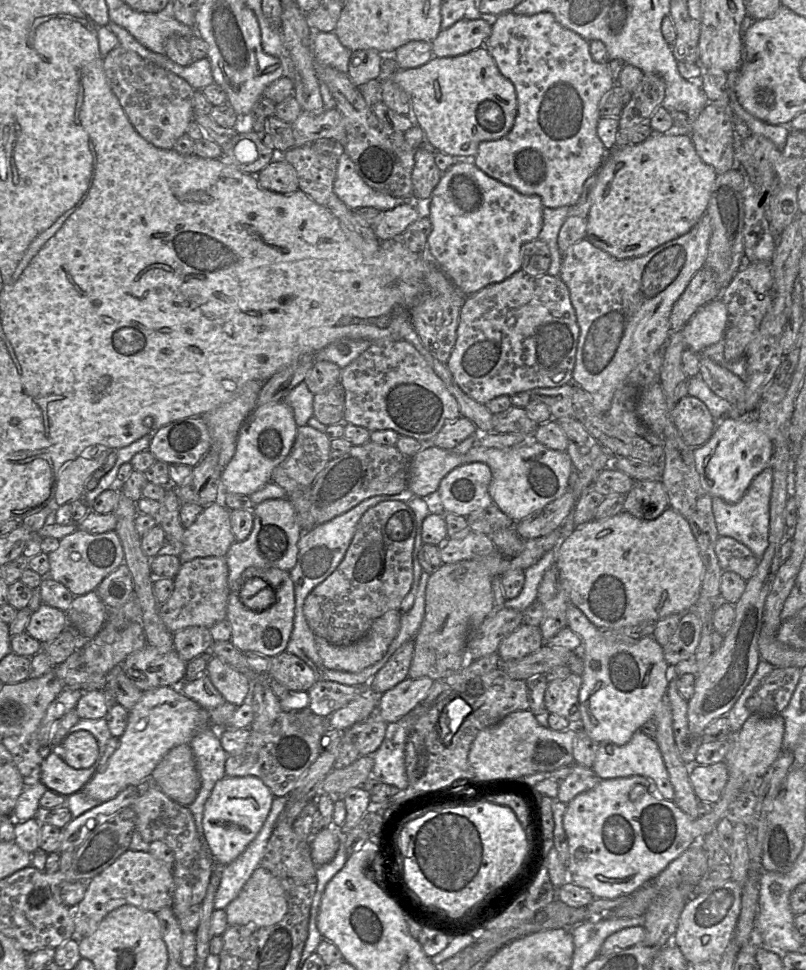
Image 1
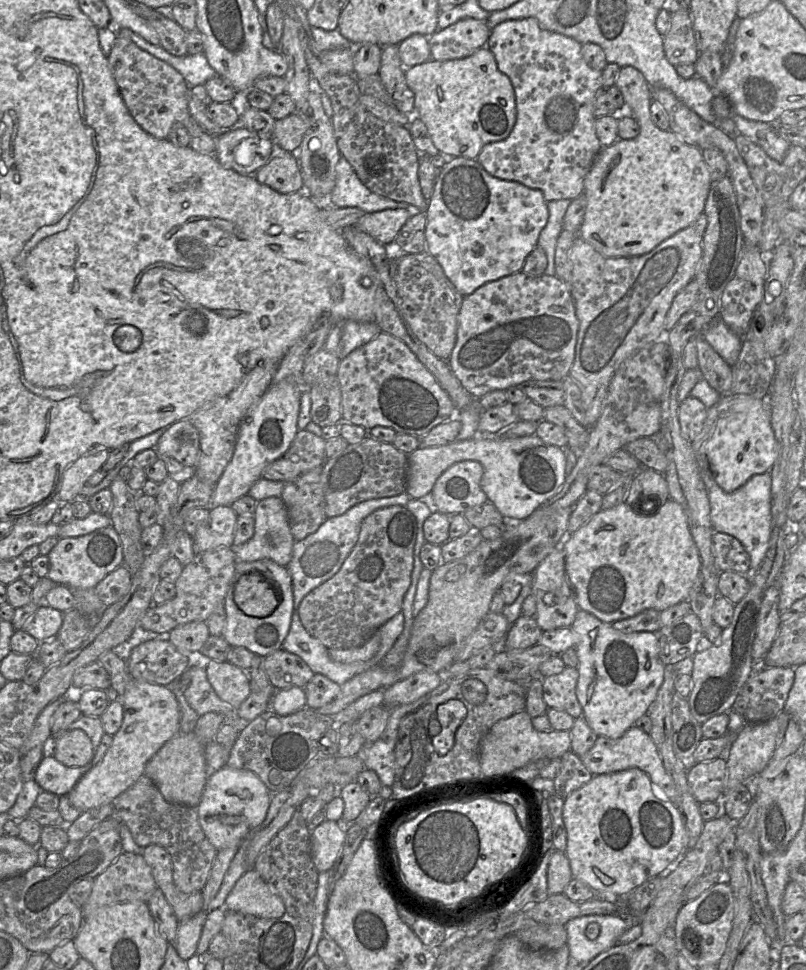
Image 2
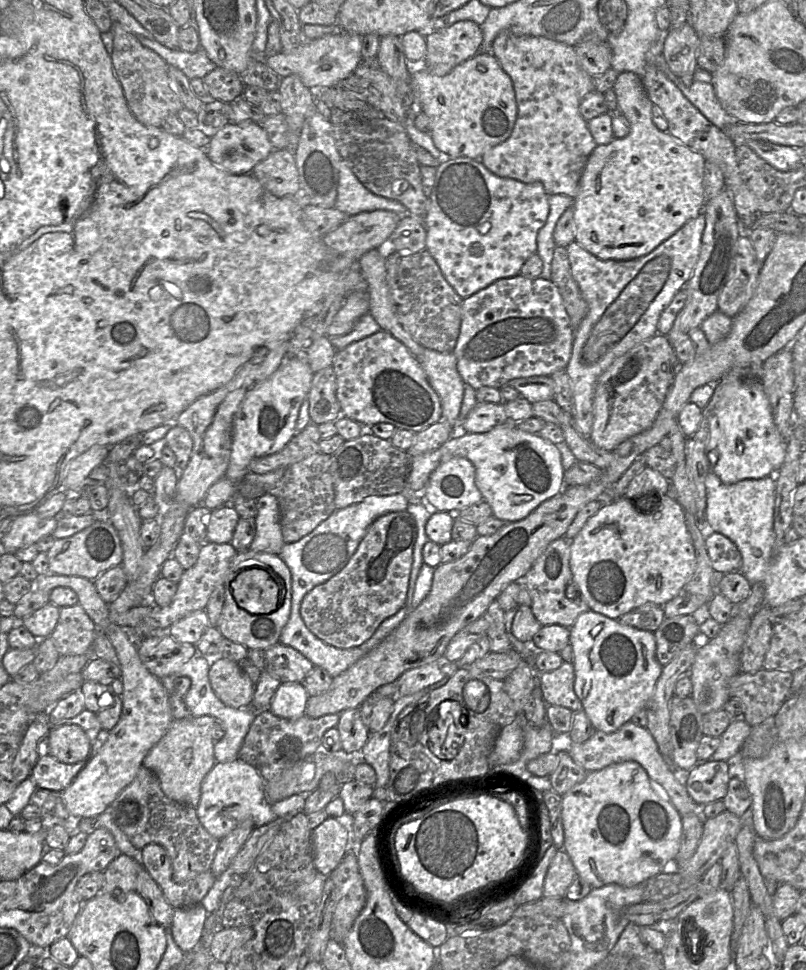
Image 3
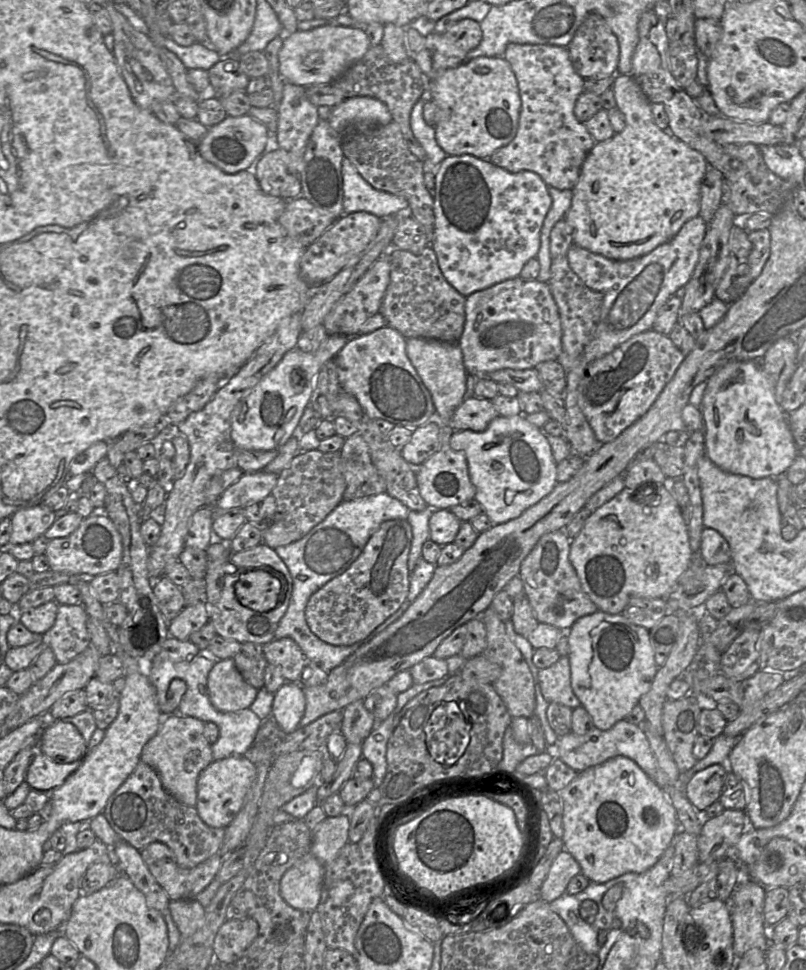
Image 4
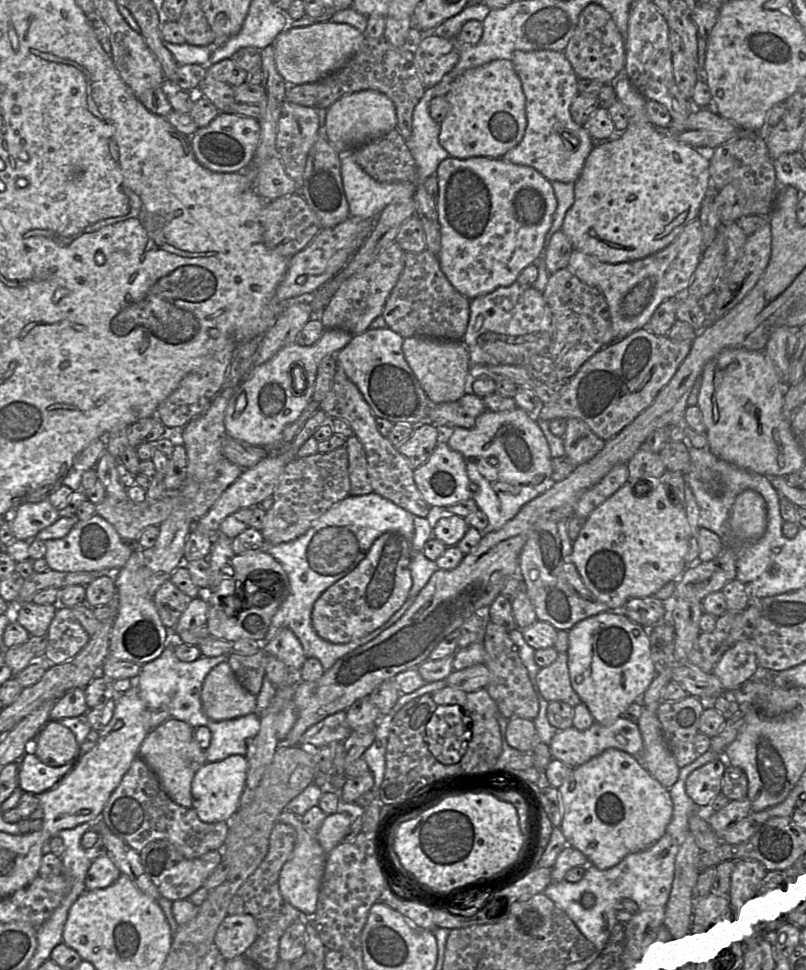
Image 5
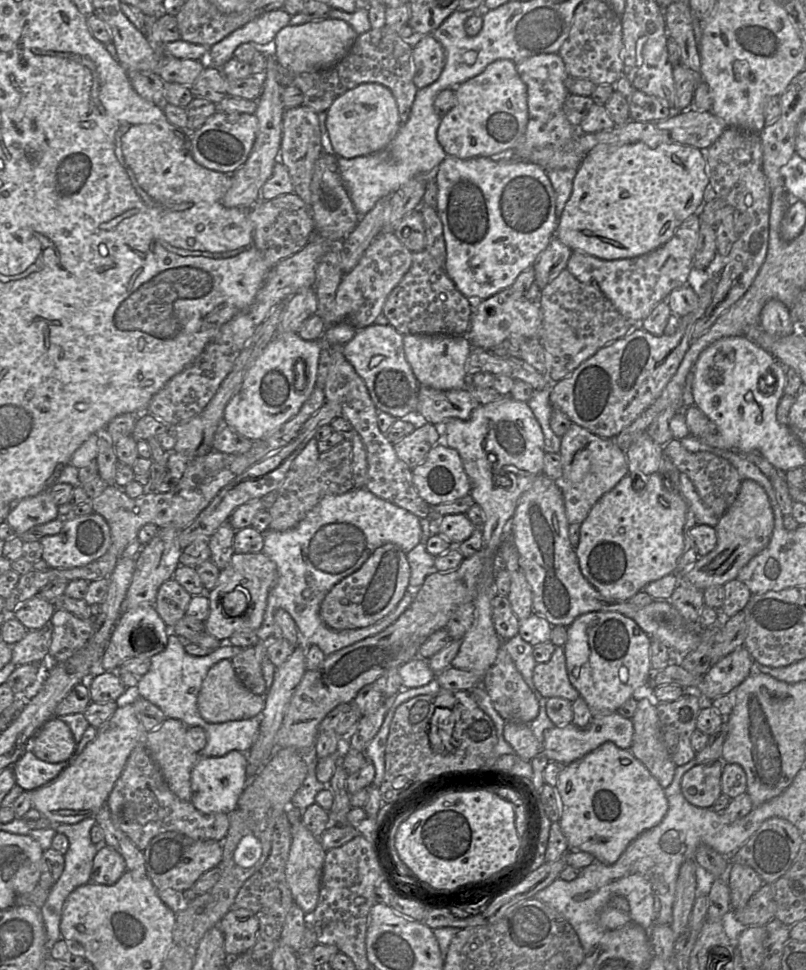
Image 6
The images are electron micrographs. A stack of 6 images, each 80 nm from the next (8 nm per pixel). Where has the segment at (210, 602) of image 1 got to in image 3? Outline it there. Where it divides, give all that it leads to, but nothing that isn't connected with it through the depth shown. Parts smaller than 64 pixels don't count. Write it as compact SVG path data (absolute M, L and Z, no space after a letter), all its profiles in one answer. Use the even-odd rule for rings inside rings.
M203 543L197 562L184 571L177 583L177 591L172 602L165 607L157 605L134 607L117 615L119 626L150 626L157 629L169 629L172 624L197 610L205 610L209 597L216 587L225 583L231 562L237 551L231 543Z

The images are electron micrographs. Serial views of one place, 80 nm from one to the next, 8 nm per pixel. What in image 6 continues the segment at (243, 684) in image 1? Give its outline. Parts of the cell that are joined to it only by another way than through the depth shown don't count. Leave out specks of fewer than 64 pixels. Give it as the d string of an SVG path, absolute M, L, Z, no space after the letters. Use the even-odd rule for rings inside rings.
M229 659L221 660L209 669L197 698L198 711L208 723L223 723L255 716L260 717L264 706L265 696L252 693L242 684Z

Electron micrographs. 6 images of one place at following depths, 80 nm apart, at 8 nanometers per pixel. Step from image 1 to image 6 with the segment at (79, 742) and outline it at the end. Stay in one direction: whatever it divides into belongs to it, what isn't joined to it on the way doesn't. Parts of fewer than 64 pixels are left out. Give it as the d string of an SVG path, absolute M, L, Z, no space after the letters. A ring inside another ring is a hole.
M53 716L34 735L29 749L44 762L59 763L68 760L76 746L69 726Z

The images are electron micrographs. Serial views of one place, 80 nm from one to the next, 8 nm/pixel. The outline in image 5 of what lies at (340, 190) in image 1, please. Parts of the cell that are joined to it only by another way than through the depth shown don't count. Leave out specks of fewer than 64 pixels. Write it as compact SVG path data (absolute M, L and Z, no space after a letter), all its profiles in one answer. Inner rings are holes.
M351 153L341 155L341 176L350 216L364 220L376 220L389 204L407 202L413 199L416 189L415 183L376 181L355 162Z

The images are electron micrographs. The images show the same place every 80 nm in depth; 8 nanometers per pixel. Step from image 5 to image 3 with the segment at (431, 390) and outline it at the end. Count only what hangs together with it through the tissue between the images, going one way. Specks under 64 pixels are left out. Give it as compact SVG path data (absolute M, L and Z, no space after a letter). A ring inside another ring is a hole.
M425 348L423 353L416 358L429 384L440 398L441 420L455 427L455 432L462 431L458 425L465 383L457 370L457 359L454 353L441 353Z

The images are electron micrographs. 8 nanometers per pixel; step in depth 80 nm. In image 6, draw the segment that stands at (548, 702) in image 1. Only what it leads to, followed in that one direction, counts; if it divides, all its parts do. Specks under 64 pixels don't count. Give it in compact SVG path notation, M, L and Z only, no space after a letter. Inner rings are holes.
M562 646L555 648L548 662L536 663L533 682L546 699L556 697L574 702L581 697L569 681L564 647Z

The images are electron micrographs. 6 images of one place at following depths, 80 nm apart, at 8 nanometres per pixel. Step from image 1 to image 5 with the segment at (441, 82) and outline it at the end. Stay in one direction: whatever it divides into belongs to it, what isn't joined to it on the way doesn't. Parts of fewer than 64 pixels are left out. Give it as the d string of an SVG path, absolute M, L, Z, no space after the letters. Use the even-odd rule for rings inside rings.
M497 59L465 71L452 82L445 97L449 103L449 111L440 123L438 140L451 157L500 158L522 139L527 125L525 95L511 60Z

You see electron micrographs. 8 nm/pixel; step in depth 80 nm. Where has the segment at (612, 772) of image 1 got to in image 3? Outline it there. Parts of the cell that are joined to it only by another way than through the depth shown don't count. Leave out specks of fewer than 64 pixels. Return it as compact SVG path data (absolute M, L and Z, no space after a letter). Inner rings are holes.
M629 721L613 733L604 733L596 730L584 743L568 741L566 749L574 762L587 772L598 771L612 764L635 761L645 769L652 781L666 791L670 803L672 803L681 816L693 811L699 812L700 807L698 807L689 796L685 783L682 784L675 778L675 773L673 772L673 768L676 768L675 765L667 763L659 752L652 735L644 727L637 726Z

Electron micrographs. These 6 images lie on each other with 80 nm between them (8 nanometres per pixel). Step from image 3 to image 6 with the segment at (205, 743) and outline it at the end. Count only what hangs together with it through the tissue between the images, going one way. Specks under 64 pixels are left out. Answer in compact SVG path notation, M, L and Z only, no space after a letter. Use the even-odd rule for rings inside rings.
M166 718L157 728L147 732L143 742L159 767L169 789L181 800L191 800L191 771L200 758L186 743L188 726L178 719Z

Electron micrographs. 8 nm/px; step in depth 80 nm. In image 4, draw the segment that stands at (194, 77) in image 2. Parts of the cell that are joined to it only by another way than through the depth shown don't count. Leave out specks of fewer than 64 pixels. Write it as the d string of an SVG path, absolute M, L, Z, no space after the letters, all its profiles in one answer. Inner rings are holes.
M148 33L153 44L163 46L174 53L187 70L203 69L208 71L213 65L221 60L218 52L208 43L194 43L183 47L175 43L169 36L161 33Z

